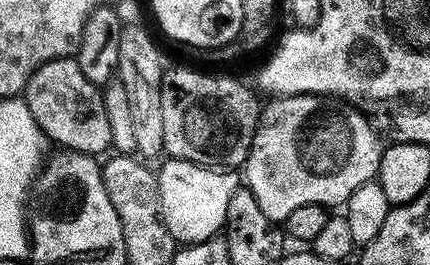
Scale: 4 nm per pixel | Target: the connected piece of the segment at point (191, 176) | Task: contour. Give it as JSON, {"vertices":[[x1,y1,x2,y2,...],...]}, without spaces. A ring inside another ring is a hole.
{"vertices":[[167,158,162,164,163,169,158,169,157,172,161,190,161,210,171,237,183,246,216,239,224,231,229,204,241,187,240,177,238,180,236,173,231,170,206,168,204,164,184,160]]}

